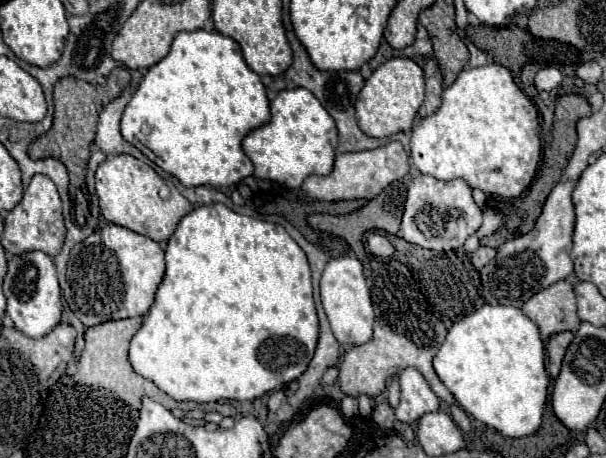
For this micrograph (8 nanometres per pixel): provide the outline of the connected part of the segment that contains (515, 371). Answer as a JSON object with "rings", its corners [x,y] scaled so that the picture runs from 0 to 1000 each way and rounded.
{"rings":[[[797,666],[764,692],[738,723],[715,801],[757,889],[804,932],[837,954],[866,954],[893,932],[906,845],[899,766],[886,710],[860,675]]]}

